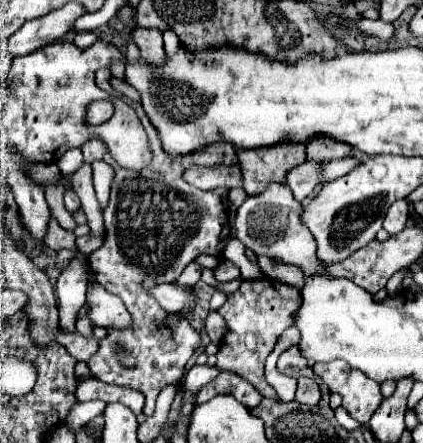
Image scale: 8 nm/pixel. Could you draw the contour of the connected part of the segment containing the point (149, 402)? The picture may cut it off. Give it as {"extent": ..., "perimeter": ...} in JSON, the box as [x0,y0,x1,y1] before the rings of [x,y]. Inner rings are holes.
{"extent":[82,103,239,417],"perimeter":[[[141,103],[131,105],[141,123],[147,129],[149,143],[153,149],[153,163],[143,171],[127,171],[121,169],[111,157],[107,147],[103,147],[101,139],[89,139],[82,147],[83,159],[93,163],[95,159],[105,159],[115,169],[115,179],[111,185],[111,199],[103,211],[105,219],[105,243],[93,251],[87,261],[91,271],[95,273],[95,281],[103,285],[113,295],[121,297],[129,313],[133,315],[133,325],[127,331],[109,331],[105,339],[99,341],[99,351],[93,355],[87,365],[91,373],[105,383],[125,385],[145,396],[143,413],[150,417],[154,414],[159,391],[175,383],[181,387],[179,379],[183,375],[185,363],[191,359],[193,351],[201,345],[201,335],[191,325],[181,327],[165,327],[167,311],[155,303],[153,297],[147,295],[147,289],[159,283],[173,283],[179,273],[195,259],[199,253],[207,253],[213,257],[221,255],[221,247],[231,239],[231,227],[227,225],[227,187],[219,187],[215,191],[201,191],[183,181],[183,171],[193,165],[217,165],[217,163],[239,163],[235,151],[227,143],[219,143],[219,147],[207,147],[207,151],[197,151],[195,155],[181,155],[179,159],[171,159],[163,145],[159,143],[159,131],[155,131],[153,123],[147,121],[147,113]],[[121,355],[131,355],[137,359],[137,365],[125,373]]]}

